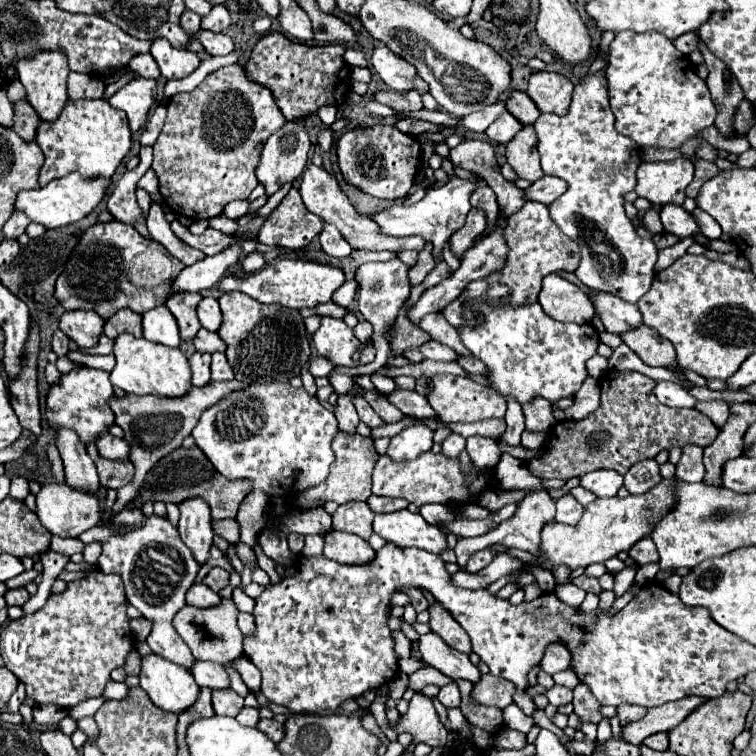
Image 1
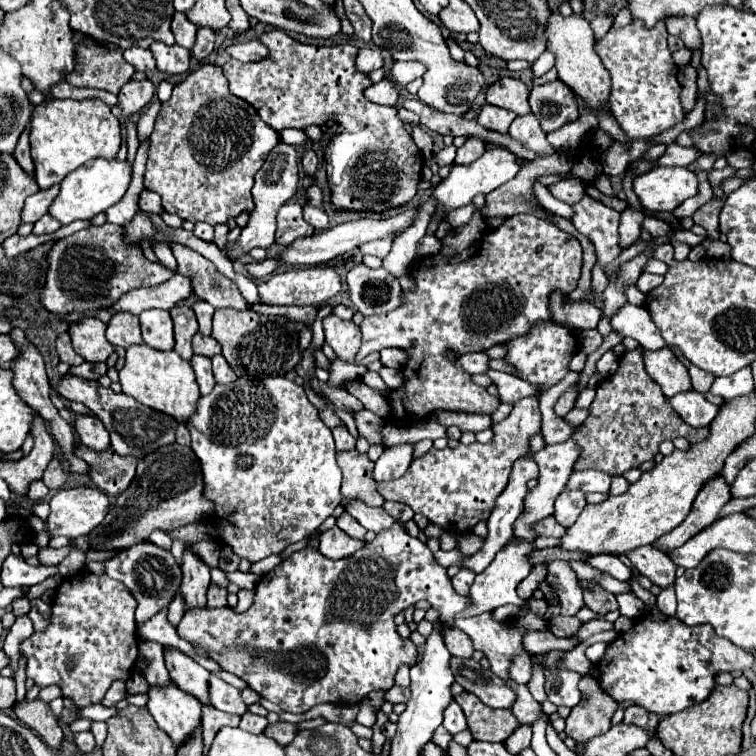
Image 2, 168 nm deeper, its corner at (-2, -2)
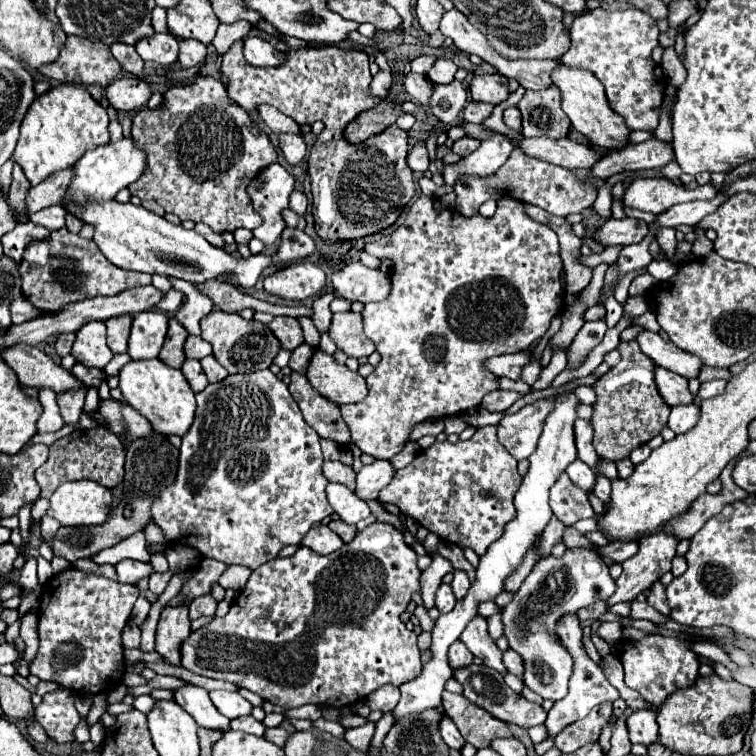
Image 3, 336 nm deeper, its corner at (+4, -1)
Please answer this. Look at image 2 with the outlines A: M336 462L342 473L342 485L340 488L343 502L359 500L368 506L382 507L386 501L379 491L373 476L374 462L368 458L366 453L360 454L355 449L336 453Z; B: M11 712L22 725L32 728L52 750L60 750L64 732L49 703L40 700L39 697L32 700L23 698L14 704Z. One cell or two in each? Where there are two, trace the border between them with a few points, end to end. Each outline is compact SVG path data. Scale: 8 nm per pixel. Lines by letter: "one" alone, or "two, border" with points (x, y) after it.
A: one
B: one

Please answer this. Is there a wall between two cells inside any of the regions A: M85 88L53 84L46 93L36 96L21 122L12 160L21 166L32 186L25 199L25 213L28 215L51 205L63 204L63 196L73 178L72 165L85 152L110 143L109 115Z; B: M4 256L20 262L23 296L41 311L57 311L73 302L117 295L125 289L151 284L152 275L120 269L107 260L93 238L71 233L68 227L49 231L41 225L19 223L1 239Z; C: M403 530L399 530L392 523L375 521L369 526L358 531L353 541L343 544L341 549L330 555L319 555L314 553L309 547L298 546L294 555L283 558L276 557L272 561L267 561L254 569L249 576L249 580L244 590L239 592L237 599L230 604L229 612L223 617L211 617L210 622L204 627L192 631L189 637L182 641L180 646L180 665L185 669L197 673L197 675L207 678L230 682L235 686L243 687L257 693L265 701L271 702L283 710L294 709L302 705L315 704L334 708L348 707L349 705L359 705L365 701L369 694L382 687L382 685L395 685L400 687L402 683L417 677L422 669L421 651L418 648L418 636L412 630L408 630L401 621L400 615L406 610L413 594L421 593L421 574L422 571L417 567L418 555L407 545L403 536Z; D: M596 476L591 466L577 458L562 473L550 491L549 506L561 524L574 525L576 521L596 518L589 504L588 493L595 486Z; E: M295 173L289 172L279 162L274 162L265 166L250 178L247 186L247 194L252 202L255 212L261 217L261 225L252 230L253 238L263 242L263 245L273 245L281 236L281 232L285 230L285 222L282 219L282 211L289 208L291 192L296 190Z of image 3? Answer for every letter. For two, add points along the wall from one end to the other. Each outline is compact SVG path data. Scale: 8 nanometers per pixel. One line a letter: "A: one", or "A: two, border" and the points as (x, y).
A: two, border (71, 168), (68, 167), (52, 172), (32, 186)
B: two, border (52, 232), (45, 240), (32, 242), (23, 251), (20, 261)
C: one
D: two, border (566, 471), (568, 478), (577, 487), (588, 492)
E: one

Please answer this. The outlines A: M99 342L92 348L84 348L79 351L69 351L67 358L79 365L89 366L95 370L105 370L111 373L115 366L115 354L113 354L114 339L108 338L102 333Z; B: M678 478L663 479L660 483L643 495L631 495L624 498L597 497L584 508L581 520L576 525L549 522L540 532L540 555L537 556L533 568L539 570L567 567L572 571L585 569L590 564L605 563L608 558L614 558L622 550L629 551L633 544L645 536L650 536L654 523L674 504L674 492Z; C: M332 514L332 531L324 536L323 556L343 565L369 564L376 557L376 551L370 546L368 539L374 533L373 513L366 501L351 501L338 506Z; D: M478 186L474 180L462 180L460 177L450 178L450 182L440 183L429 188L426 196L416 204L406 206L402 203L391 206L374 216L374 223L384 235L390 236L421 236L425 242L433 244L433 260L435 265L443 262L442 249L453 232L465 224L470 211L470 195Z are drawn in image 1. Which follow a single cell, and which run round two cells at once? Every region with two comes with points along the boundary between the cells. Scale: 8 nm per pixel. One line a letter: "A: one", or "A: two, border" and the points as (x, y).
A: two, border (80, 350), (90, 354), (112, 353)
B: one
C: two, border (332, 529), (348, 531), (367, 540)
D: one

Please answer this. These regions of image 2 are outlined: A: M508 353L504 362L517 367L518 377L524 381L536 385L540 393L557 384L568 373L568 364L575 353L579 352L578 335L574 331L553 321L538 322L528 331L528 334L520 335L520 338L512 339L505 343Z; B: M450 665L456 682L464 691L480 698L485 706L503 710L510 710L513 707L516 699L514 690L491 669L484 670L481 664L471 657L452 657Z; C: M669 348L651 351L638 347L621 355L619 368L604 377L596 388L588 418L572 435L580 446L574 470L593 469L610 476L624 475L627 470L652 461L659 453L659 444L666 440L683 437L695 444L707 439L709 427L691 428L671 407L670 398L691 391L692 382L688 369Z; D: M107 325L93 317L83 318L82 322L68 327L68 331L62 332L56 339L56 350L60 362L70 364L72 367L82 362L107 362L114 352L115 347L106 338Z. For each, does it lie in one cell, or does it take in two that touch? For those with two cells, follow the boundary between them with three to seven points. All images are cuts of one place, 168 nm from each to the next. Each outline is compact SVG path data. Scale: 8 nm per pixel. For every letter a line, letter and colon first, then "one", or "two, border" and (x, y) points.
A: one
B: one
C: two, border (643, 349), (642, 357), (646, 373), (669, 399)
D: two, border (68, 331), (71, 346), (83, 361)

